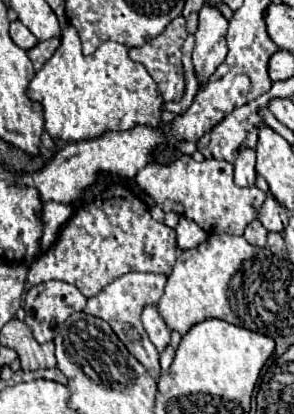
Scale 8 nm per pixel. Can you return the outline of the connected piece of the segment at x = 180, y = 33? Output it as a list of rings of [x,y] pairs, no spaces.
[[[177,16],[167,24],[167,28],[163,30],[161,36],[149,40],[141,48],[129,48],[129,58],[133,62],[141,62],[147,68],[151,78],[157,82],[159,92],[161,92],[165,102],[171,102],[171,100],[179,102],[185,94],[185,76],[183,76],[183,64],[181,64],[181,46],[183,46],[185,38],[187,38],[185,18]]]

